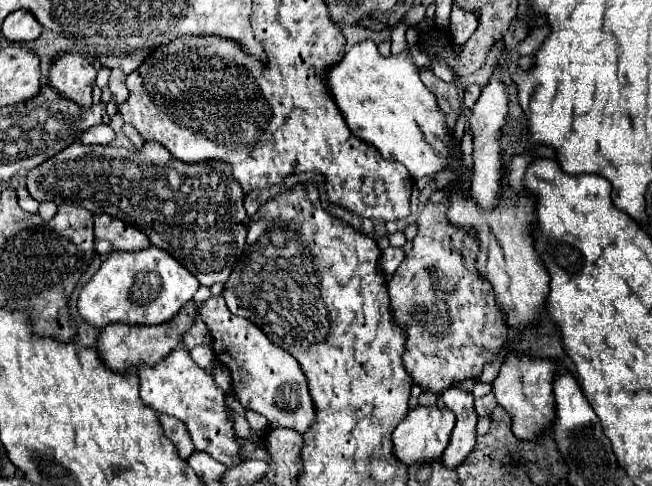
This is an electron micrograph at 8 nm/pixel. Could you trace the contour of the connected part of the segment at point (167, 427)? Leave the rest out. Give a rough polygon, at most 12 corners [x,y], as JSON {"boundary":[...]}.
{"boundary":[[160,414],[166,438],[178,456],[194,452],[186,426],[178,418]]}

